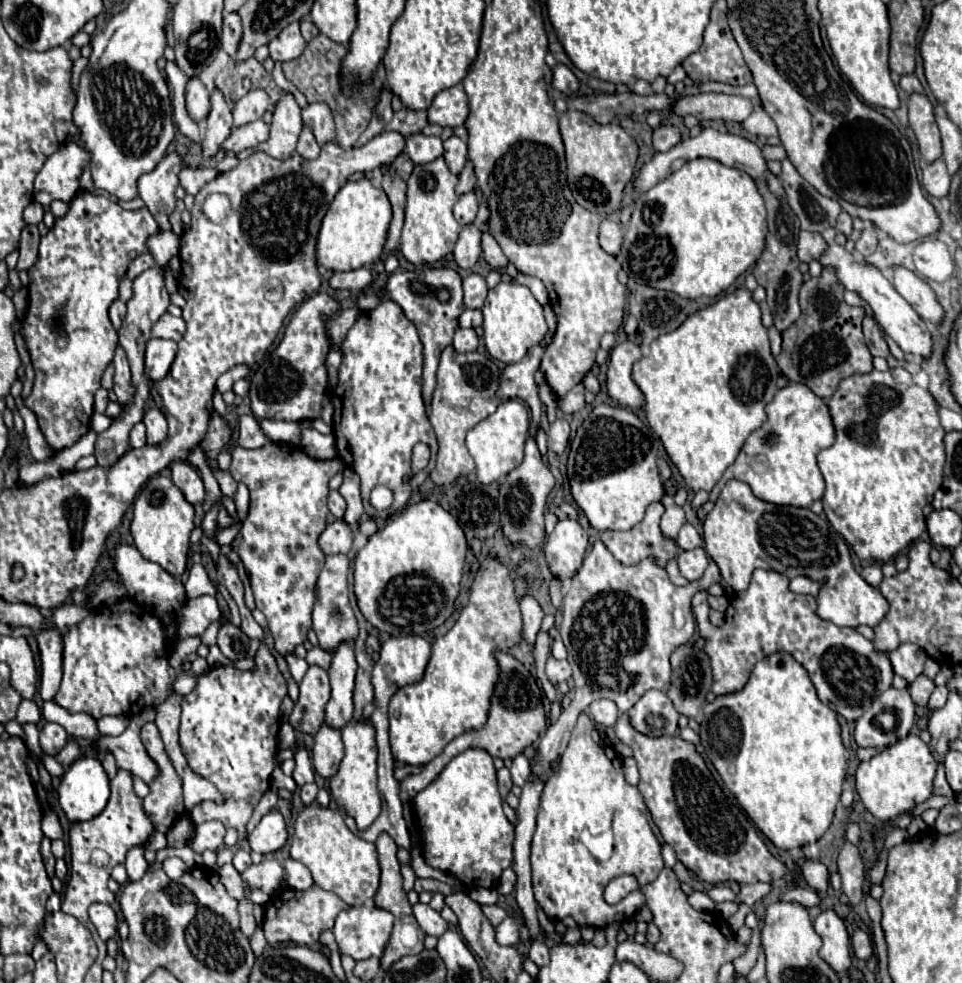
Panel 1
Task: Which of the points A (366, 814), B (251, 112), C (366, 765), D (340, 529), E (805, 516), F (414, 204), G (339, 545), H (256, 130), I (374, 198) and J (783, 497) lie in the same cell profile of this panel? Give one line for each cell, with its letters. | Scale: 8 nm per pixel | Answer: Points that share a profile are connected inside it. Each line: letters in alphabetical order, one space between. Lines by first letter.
A C
B
D G
E
F
H
I
J

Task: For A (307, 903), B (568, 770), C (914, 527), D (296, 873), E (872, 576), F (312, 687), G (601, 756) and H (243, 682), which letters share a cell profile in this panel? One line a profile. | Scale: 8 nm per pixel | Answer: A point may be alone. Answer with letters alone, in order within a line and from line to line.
A
B G
C
D
E
F
H

